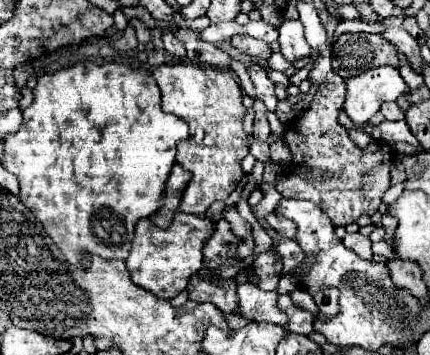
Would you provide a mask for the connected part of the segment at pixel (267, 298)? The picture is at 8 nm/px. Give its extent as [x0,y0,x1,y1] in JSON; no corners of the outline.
[237,284,287,326]

